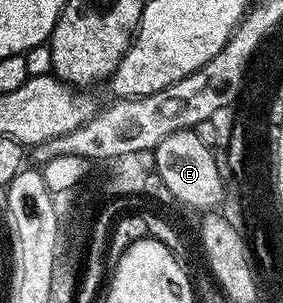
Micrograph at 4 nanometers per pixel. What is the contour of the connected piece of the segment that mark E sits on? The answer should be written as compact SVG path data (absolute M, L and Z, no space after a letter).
M187 128L162 138L162 142L158 142L154 149L154 172L161 176L177 205L185 204L188 208L212 210L212 202L222 202L225 199L224 180L220 177L215 154L208 149L207 142L199 136L200 134L199 131Z

